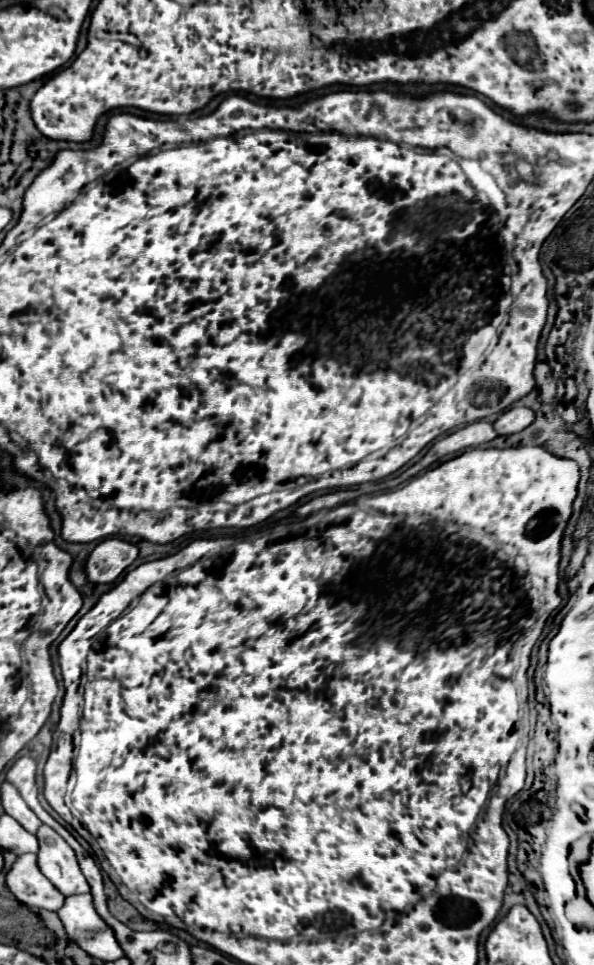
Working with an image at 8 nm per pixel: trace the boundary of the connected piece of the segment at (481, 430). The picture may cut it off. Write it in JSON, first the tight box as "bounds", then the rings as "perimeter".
{"bounds":[392,422,498,484],"perimeter":[[[474,422],[470,426],[464,426],[452,434],[448,434],[446,438],[434,442],[430,446],[430,450],[424,454],[422,460],[418,460],[414,466],[410,466],[406,472],[402,472],[396,480],[392,480],[392,484],[400,484],[416,474],[420,474],[422,470],[426,470],[428,466],[432,466],[434,462],[442,460],[444,456],[450,456],[454,452],[460,452],[460,450],[466,450],[466,448],[476,448],[476,446],[482,446],[482,444],[488,444],[490,440],[494,440],[498,434],[496,430],[492,428],[492,424],[488,422]]]}

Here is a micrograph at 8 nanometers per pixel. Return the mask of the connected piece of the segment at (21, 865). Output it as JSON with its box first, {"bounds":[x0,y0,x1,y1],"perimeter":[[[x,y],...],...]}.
{"bounds":[6,854,64,910],"perimeter":[[[20,854],[6,874],[6,888],[16,896],[18,902],[30,910],[58,910],[64,896],[42,878],[36,866],[36,854]]]}

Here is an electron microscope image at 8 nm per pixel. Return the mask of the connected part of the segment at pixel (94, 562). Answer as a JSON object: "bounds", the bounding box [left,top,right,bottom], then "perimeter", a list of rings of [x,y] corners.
{"bounds":[84,538,138,584],"perimeter":[[[106,538],[88,556],[84,572],[94,584],[112,584],[136,558],[138,548],[134,544],[120,538]]]}

